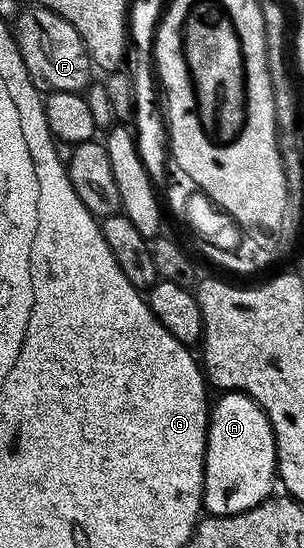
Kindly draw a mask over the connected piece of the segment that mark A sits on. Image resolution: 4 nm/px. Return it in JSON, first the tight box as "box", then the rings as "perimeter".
{"box":[202,392,278,515],"perimeter":[[[226,392],[218,403],[213,403],[208,414],[206,428],[206,475],[204,476],[204,492],[202,505],[207,515],[239,514],[248,508],[256,508],[265,498],[271,497],[273,486],[276,486],[276,467],[278,449],[274,447],[274,433],[270,427],[268,416],[260,406],[255,404],[247,394]]]}

